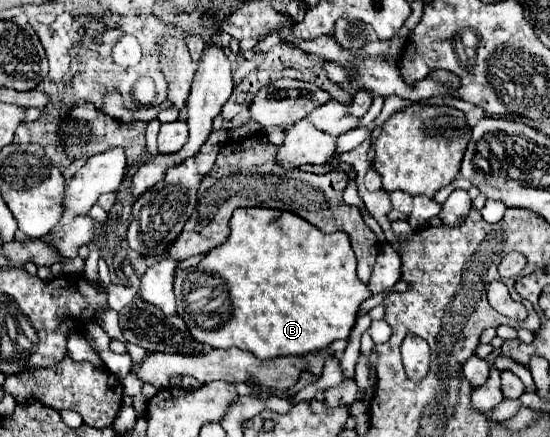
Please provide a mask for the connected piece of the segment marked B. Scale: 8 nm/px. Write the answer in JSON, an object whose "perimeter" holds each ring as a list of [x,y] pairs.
{"perimeter":[[[248,207],[248,209],[236,209],[230,221],[230,237],[224,245],[214,247],[196,267],[188,267],[176,273],[176,281],[174,281],[174,295],[176,295],[176,307],[178,307],[178,315],[186,321],[192,337],[200,343],[206,343],[210,347],[222,347],[222,349],[230,349],[230,347],[238,347],[244,351],[254,353],[258,359],[266,361],[266,359],[274,359],[274,357],[282,357],[282,355],[306,355],[306,353],[314,353],[320,349],[326,349],[332,341],[338,339],[348,339],[354,321],[358,317],[358,309],[360,305],[372,297],[370,289],[366,283],[362,283],[356,275],[356,257],[354,251],[350,247],[350,239],[346,237],[346,233],[322,233],[318,227],[310,225],[308,221],[304,221],[302,217],[296,217],[294,213],[288,211],[278,211],[278,209],[266,209],[266,207]]]}

